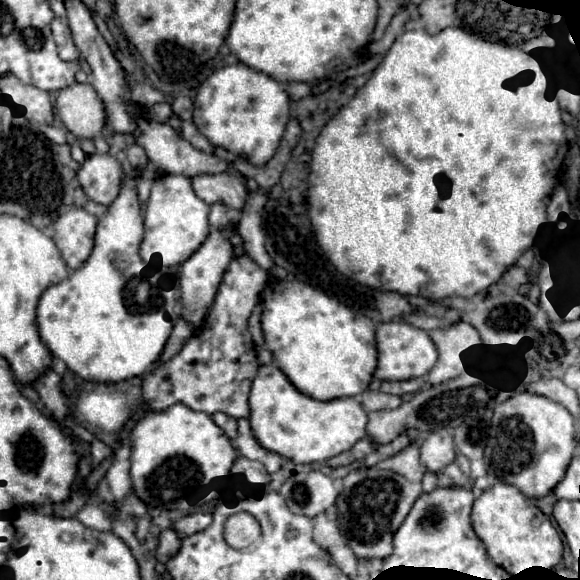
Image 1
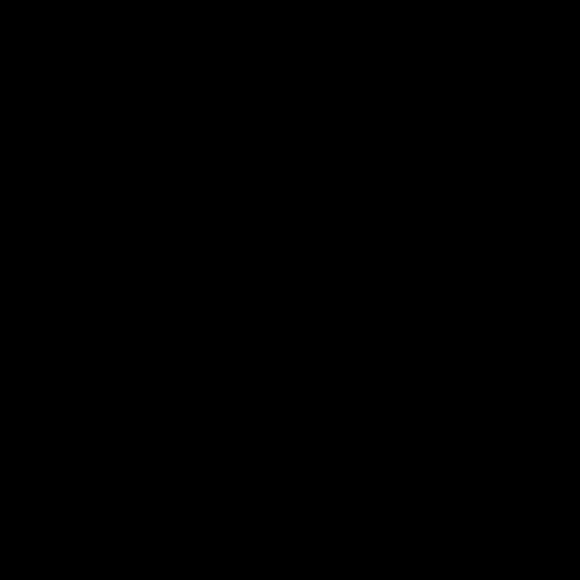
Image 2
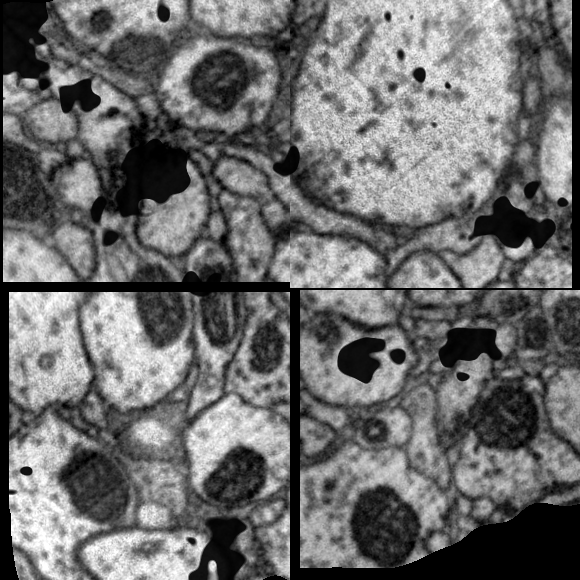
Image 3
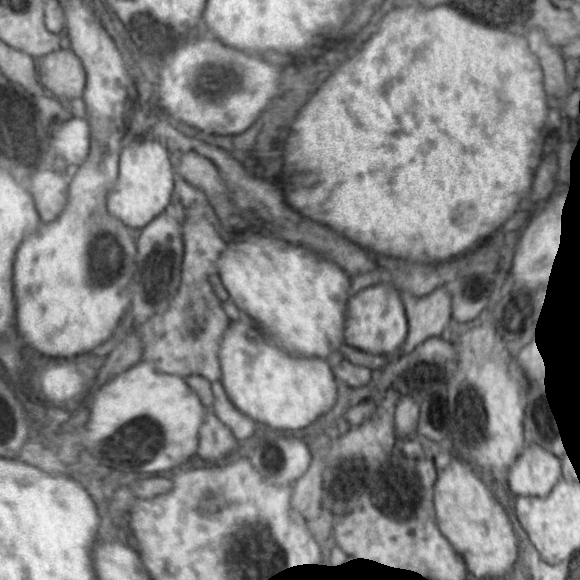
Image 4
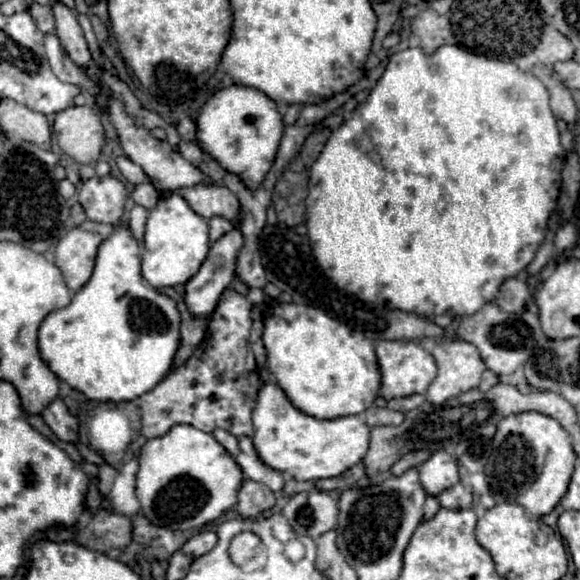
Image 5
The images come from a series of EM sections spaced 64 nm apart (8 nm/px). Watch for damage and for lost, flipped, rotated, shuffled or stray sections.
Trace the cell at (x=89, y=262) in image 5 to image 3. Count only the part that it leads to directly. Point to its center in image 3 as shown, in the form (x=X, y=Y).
(x=76, y=243)

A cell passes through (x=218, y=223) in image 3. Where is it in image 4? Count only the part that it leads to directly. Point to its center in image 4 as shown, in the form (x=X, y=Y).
(x=177, y=211)

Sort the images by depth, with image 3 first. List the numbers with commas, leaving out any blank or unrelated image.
3, 4, 1, 5

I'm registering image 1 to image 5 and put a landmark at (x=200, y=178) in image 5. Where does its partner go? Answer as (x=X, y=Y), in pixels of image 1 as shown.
(x=202, y=159)

